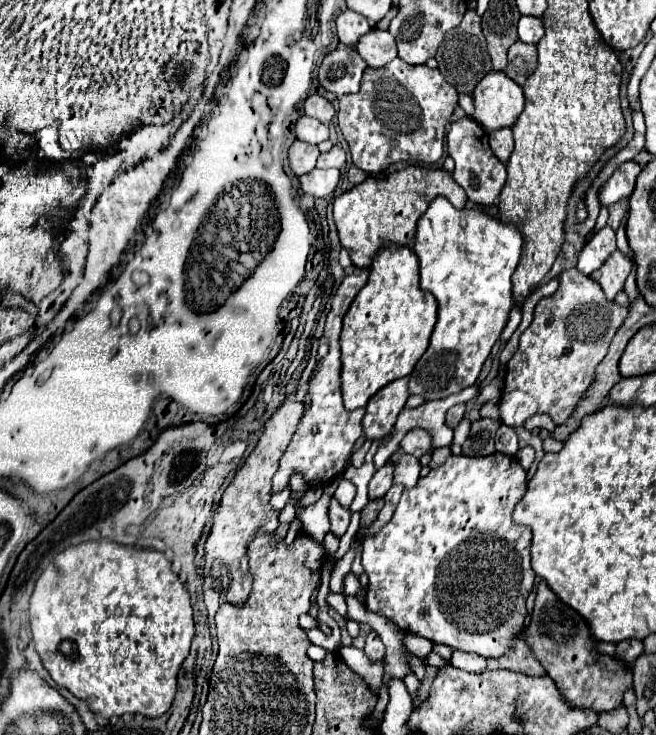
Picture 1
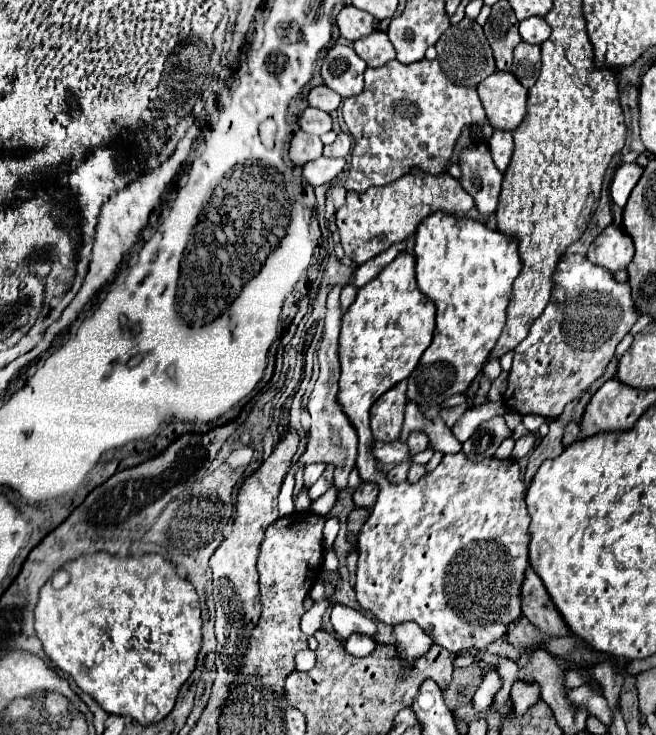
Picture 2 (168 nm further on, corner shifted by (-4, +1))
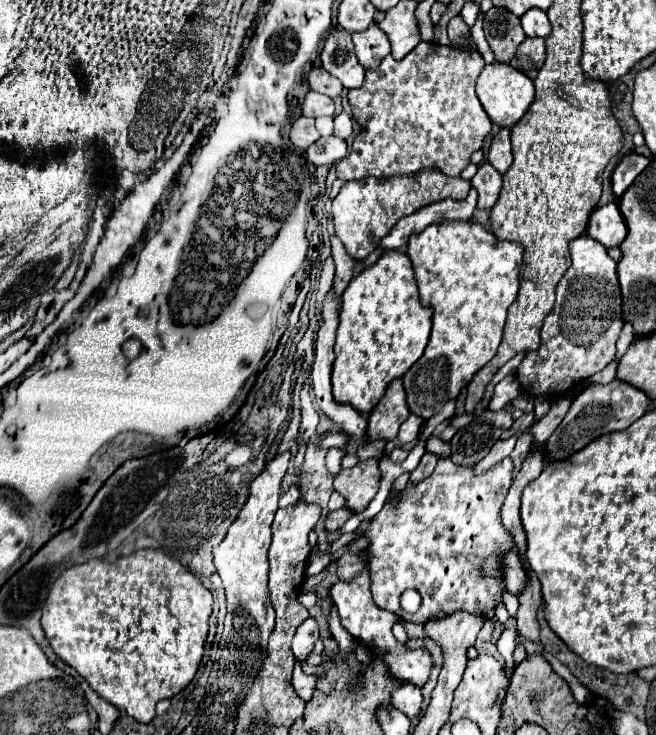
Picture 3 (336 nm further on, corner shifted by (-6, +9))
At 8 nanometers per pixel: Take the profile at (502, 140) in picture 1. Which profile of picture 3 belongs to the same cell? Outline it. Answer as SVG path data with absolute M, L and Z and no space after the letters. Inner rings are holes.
M500 129L498 135L494 135L490 151L488 151L488 161L504 173L512 165L512 149L510 149L510 129Z

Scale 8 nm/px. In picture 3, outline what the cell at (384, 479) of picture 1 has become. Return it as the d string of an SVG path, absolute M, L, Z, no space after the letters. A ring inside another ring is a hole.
M376 459L360 461L352 469L344 469L334 479L334 489L346 497L346 507L360 513L368 507L380 487L380 469Z

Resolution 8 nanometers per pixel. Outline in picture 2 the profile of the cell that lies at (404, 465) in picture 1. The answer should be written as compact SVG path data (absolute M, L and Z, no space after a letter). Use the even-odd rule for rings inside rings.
M372 441L372 455L378 463L384 465L396 465L396 463L410 463L410 451L408 445L402 441L394 443L382 443L382 441Z

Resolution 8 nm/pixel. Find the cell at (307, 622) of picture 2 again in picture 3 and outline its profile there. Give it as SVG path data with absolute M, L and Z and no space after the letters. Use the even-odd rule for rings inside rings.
M308 617L296 631L294 635L294 641L292 641L292 651L294 651L294 657L298 661L306 659L308 653L312 651L316 639L320 637L320 631L318 631L318 623L314 617Z

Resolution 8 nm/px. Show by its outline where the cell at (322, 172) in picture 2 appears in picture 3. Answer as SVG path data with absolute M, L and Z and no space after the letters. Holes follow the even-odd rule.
M320 137L314 145L310 145L310 149L306 151L308 159L316 165L336 165L338 161L342 161L346 157L348 149L346 149L346 141L338 139L338 137Z

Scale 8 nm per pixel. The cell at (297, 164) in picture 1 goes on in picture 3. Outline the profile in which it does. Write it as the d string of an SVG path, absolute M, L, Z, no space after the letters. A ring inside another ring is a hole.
M298 117L294 123L292 123L292 131L290 131L290 141L294 147L298 149L308 149L316 139L320 139L320 133L318 129L314 127L314 119L308 119L308 117Z

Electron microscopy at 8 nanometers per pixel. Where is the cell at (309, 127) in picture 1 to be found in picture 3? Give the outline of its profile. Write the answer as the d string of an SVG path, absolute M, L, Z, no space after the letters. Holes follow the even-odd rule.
M308 91L304 103L302 103L302 115L304 117L322 117L322 115L334 115L334 101L326 95L320 95L316 91Z

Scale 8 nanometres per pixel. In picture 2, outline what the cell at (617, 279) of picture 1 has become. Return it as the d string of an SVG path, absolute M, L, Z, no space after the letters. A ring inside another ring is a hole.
M616 225L604 227L588 249L588 259L596 265L606 267L610 273L626 269L632 257L634 257L632 239Z

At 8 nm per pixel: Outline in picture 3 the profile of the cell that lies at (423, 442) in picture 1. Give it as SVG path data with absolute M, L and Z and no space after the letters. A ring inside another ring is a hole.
M410 415L404 423L402 423L402 427L400 427L400 433L398 433L398 441L402 443L402 445L406 445L406 443L414 443L414 441L418 441L418 435L420 435L420 427L422 427L422 419L420 417L416 417L416 415Z

